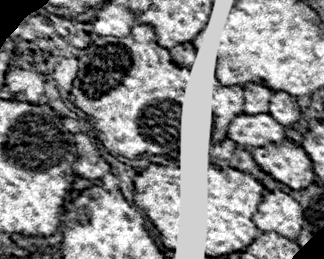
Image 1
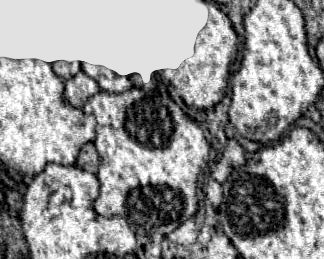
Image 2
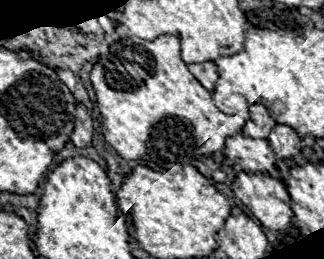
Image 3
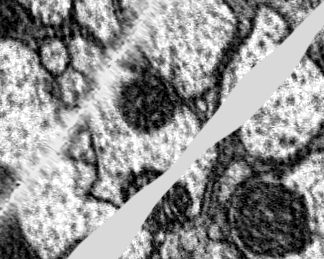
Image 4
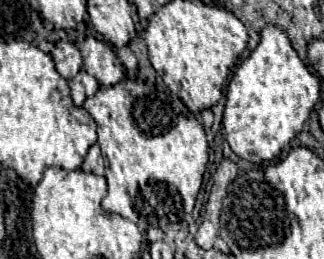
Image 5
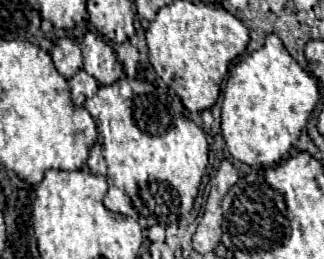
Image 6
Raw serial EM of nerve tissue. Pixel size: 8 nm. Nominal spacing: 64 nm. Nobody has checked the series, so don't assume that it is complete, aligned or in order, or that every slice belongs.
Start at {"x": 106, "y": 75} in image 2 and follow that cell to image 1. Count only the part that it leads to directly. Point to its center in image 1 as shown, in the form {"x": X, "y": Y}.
{"x": 258, "y": 130}

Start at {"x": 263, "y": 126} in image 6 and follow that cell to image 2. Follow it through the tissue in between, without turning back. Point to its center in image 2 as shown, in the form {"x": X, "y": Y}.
{"x": 277, "y": 82}

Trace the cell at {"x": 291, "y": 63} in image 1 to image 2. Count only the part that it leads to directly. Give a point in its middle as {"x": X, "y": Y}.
{"x": 24, "y": 114}

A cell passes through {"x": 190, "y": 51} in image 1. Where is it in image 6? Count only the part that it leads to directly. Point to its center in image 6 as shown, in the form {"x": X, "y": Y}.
{"x": 97, "y": 165}

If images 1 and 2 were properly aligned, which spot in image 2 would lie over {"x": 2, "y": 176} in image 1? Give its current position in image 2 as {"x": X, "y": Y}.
{"x": 298, "y": 203}

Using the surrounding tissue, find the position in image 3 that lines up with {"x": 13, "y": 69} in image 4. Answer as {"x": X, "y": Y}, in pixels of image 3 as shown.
{"x": 316, "y": 109}

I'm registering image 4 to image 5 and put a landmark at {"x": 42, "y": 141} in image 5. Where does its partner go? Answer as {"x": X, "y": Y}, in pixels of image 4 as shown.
{"x": 30, "y": 137}

